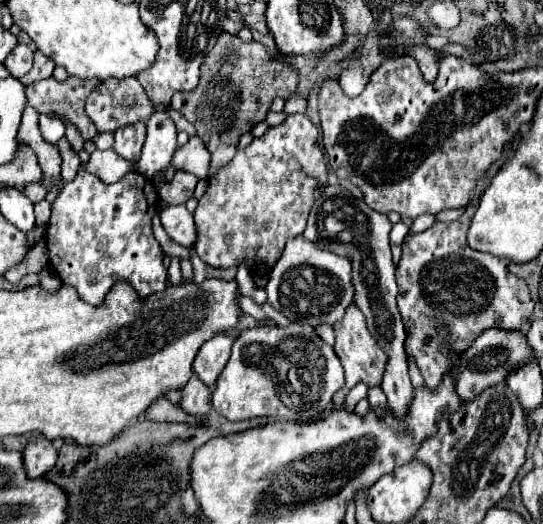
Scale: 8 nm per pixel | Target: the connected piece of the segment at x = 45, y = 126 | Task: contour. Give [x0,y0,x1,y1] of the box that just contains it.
[39,114,65,144]

